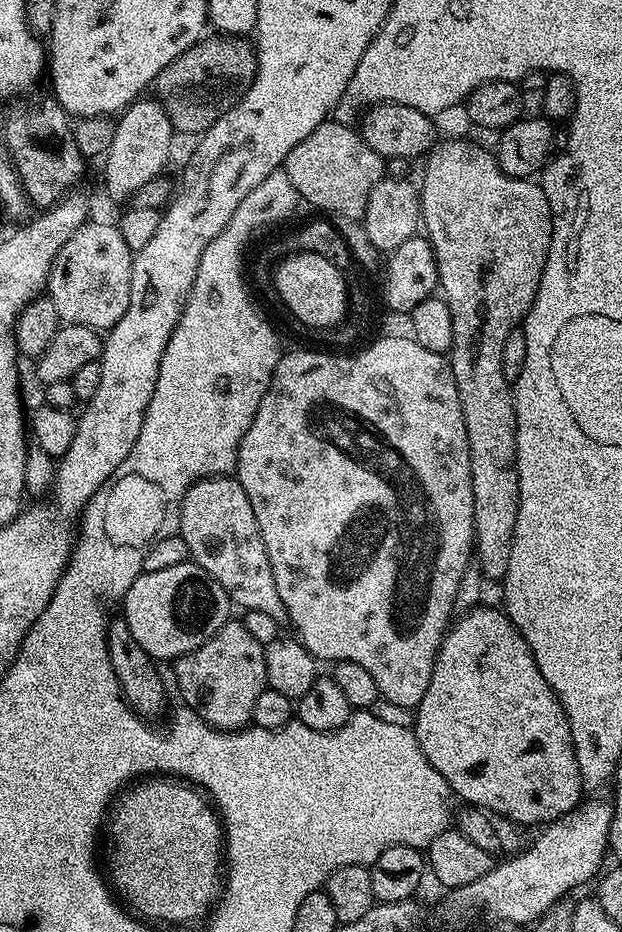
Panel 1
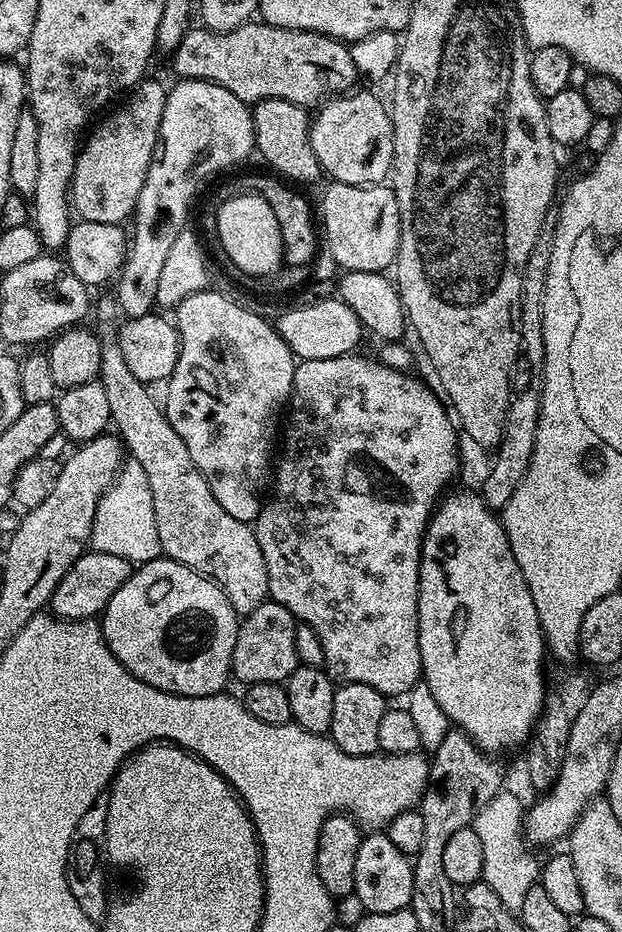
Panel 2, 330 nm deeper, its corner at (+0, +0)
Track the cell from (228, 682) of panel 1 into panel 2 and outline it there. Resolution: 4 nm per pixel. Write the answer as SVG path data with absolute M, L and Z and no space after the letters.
M275 602L259 604L250 615L239 621L232 655L231 675L247 686L258 682L274 682L279 684L287 681L288 676L298 667L294 650L294 634L297 618L286 610L286 606Z

